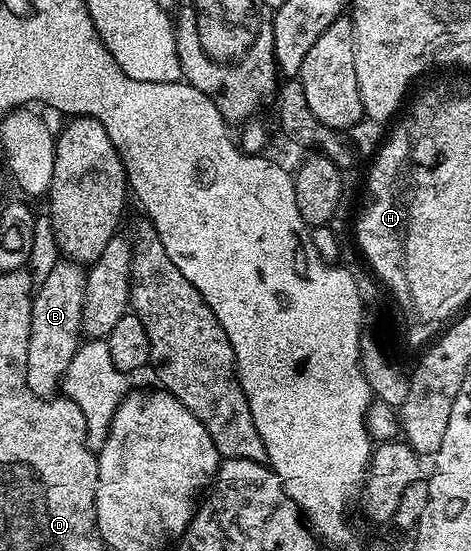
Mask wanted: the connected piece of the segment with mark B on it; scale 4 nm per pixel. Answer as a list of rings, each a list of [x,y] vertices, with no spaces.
[[[60,259],[49,275],[41,278],[43,285],[34,290],[31,299],[31,326],[29,327],[29,355],[27,382],[38,397],[54,397],[60,392],[66,368],[81,344],[83,324],[81,311],[85,299],[87,275],[82,264]]]

